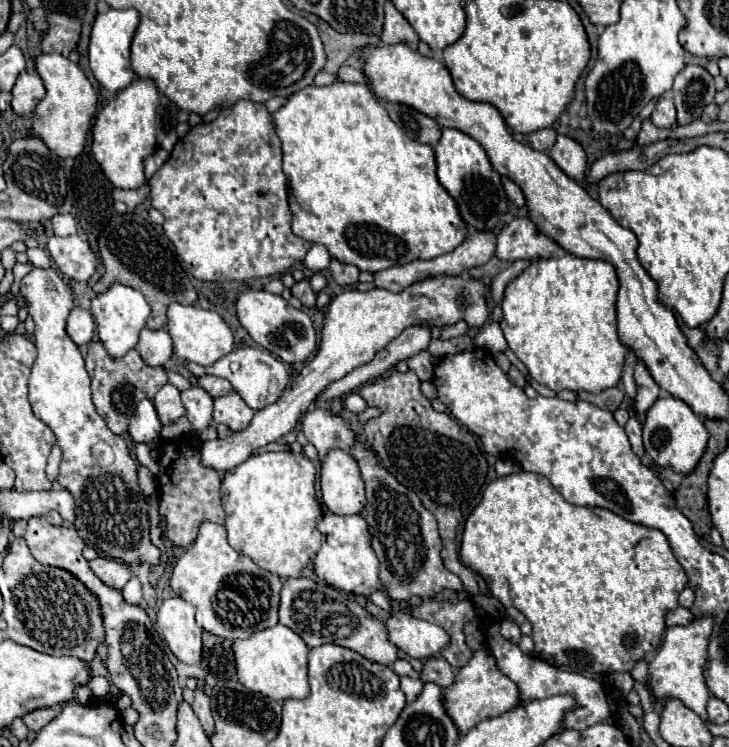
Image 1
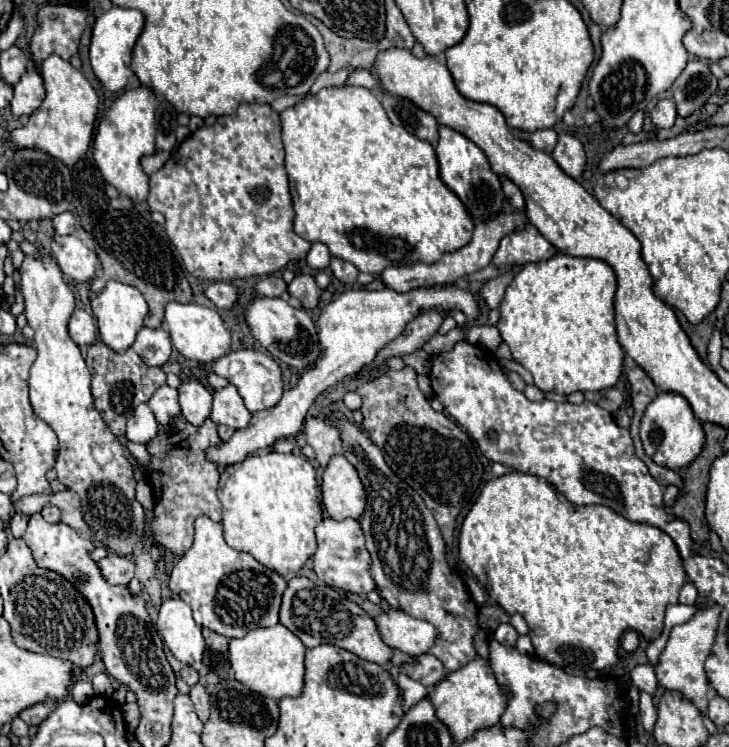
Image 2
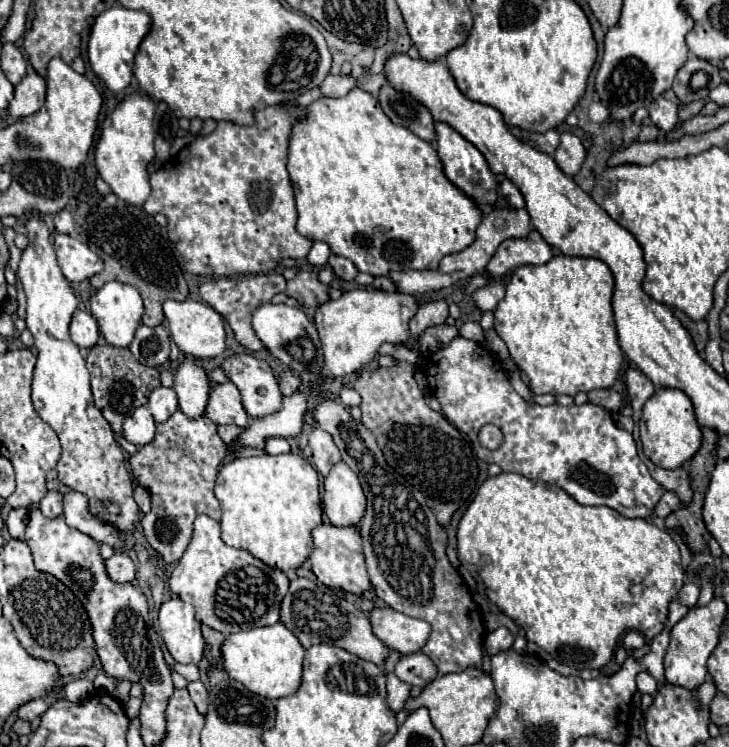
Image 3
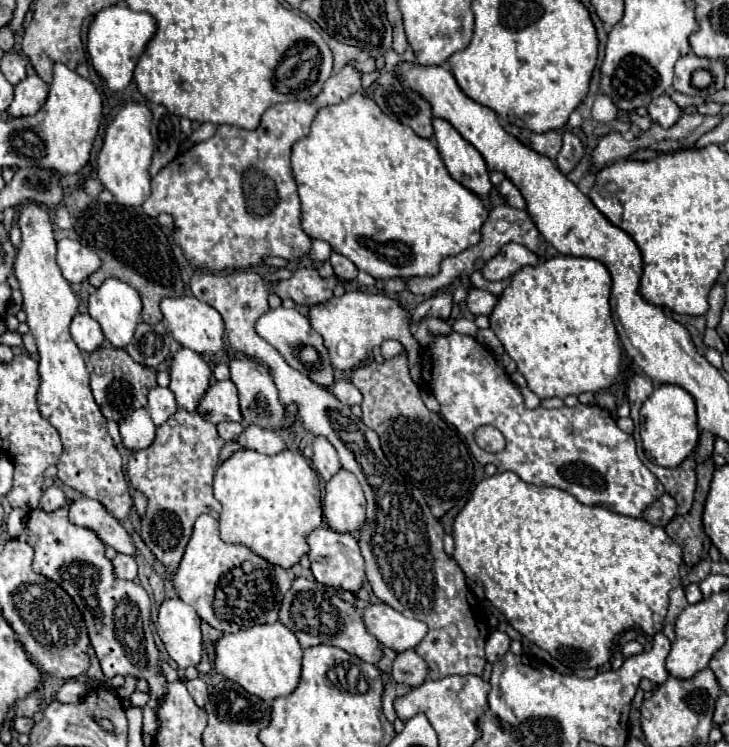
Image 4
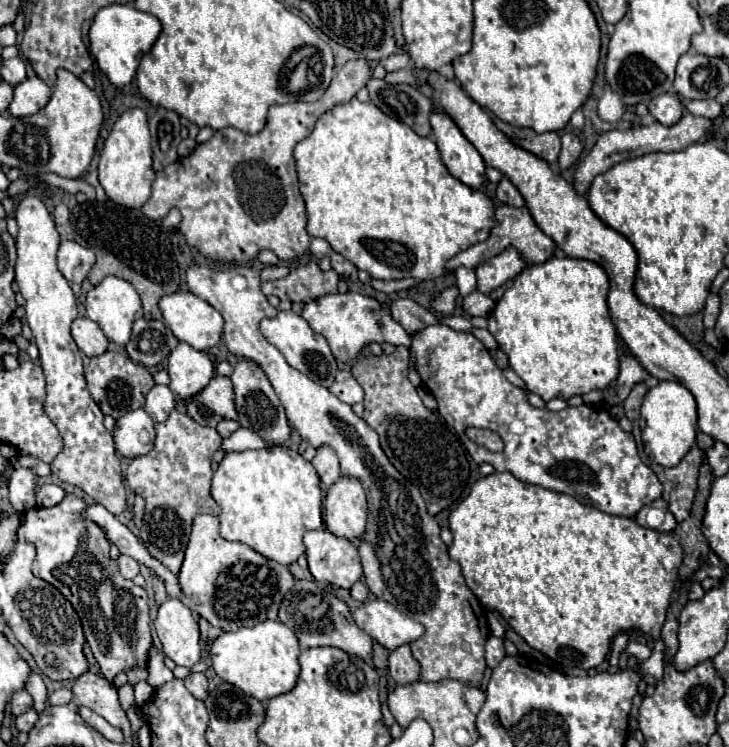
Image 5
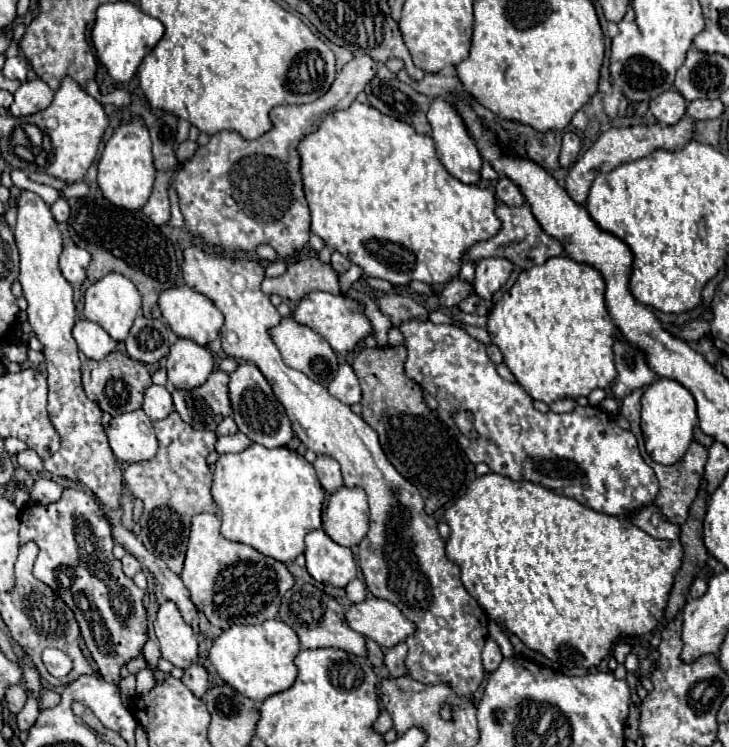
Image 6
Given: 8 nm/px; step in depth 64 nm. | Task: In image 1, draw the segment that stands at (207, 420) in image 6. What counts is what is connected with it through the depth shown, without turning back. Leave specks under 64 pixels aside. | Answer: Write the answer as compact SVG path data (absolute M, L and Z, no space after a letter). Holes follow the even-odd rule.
M224 394L214 400L214 422L226 424L232 430L244 430L254 416L254 410L250 410L244 400L236 394Z

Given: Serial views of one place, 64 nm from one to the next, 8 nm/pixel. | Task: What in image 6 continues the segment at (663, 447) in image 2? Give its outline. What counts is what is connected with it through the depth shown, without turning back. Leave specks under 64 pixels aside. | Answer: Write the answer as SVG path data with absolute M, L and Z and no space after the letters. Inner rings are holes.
M658 378L650 386L644 388L644 394L642 394L642 434L644 434L646 450L652 456L652 460L666 464L666 466L678 462L694 438L696 422L698 422L698 418L696 418L694 396L680 382L670 380L670 378Z

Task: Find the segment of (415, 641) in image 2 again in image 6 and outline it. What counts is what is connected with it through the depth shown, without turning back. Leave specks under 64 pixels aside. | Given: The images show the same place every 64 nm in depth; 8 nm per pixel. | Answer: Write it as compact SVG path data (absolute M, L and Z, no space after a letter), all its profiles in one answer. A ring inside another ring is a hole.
M366 598L364 602L352 604L346 610L346 624L378 642L382 648L390 648L406 640L416 630L392 602L380 598Z

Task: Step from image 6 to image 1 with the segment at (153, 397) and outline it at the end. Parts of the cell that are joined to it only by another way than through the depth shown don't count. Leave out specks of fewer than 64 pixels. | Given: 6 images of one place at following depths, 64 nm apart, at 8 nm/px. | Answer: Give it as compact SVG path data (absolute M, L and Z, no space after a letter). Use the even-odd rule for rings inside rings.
M164 384L158 394L152 398L152 404L158 412L158 418L162 424L176 422L180 416L184 416L184 406L180 400L180 390L172 384Z

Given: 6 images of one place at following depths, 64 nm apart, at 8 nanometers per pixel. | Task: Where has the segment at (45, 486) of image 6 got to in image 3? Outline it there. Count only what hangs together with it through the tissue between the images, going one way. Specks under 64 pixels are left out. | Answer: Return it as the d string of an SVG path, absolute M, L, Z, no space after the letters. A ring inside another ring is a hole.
M50 490L50 492L40 500L38 508L42 510L44 516L56 518L58 514L62 514L62 508L64 508L64 504L62 504L62 494L56 492L56 490Z

